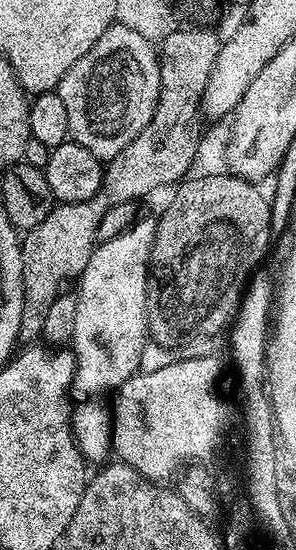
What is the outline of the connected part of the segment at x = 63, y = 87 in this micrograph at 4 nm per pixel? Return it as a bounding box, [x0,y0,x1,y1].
[55,23,160,161]

